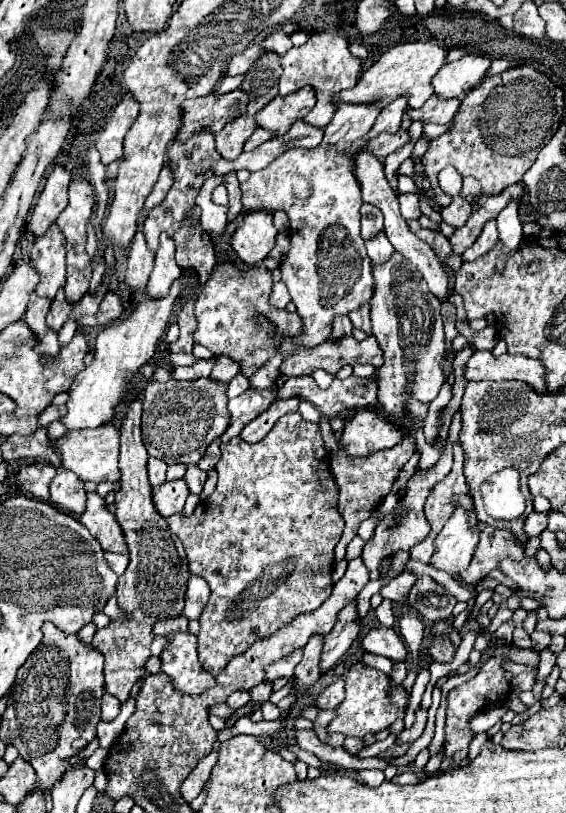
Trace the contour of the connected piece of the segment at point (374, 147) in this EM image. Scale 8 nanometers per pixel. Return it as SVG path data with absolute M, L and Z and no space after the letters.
M400 128L400 130L394 132L394 134L386 134L386 132L380 134L376 140L372 140L372 142L368 144L368 150L370 150L374 156L378 156L378 160L384 160L390 152L394 152L394 150L406 146L408 142L410 142L410 132L404 130L404 128Z

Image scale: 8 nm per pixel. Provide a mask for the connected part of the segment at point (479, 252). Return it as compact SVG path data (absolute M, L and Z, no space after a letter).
M490 220L490 222L484 226L482 234L478 236L478 240L460 254L462 262L474 262L474 260L482 258L482 256L496 244L496 240L498 240L498 230L496 230L494 220Z

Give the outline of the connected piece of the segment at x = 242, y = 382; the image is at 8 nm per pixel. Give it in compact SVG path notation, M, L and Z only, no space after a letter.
M236 374L236 376L230 380L230 384L228 384L227 396L228 398L234 398L234 396L242 394L242 392L248 390L248 388L250 388L248 378L246 378L244 374Z

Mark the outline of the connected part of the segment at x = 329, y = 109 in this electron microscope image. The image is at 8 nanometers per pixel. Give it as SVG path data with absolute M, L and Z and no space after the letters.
M328 32L310 34L308 42L304 46L290 48L282 56L280 62L282 62L282 76L278 82L279 95L286 96L306 84L310 84L316 90L316 106L304 118L306 122L312 122L314 126L326 126L332 120L332 116L336 112L332 96L336 96L338 92L342 92L346 88L354 88L358 82L358 74L362 70L360 58L352 56L344 37L332 36L332 33Z

